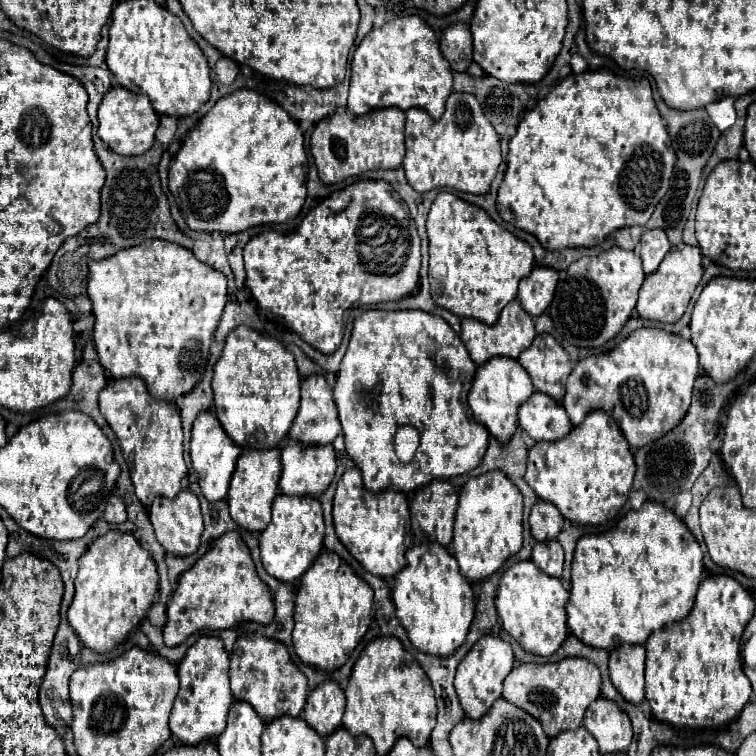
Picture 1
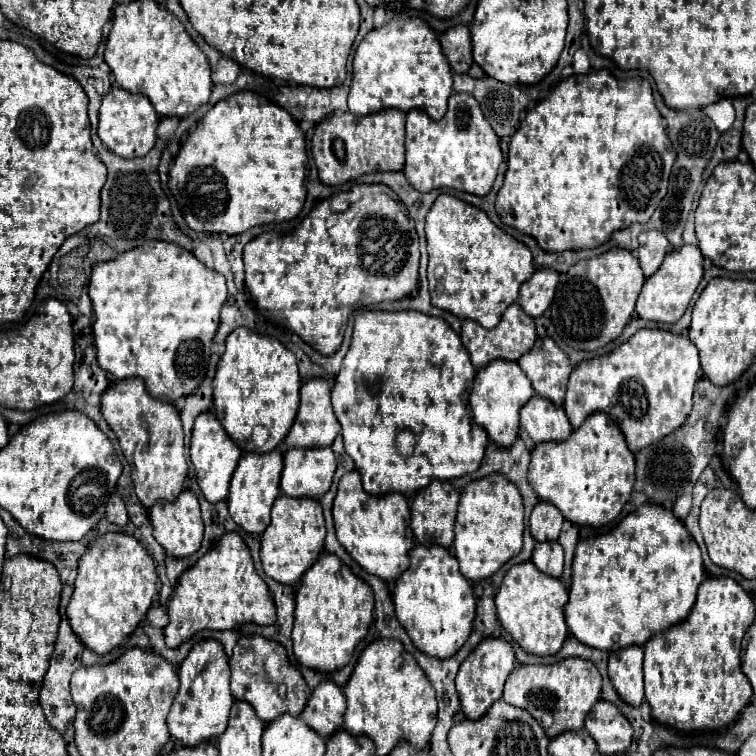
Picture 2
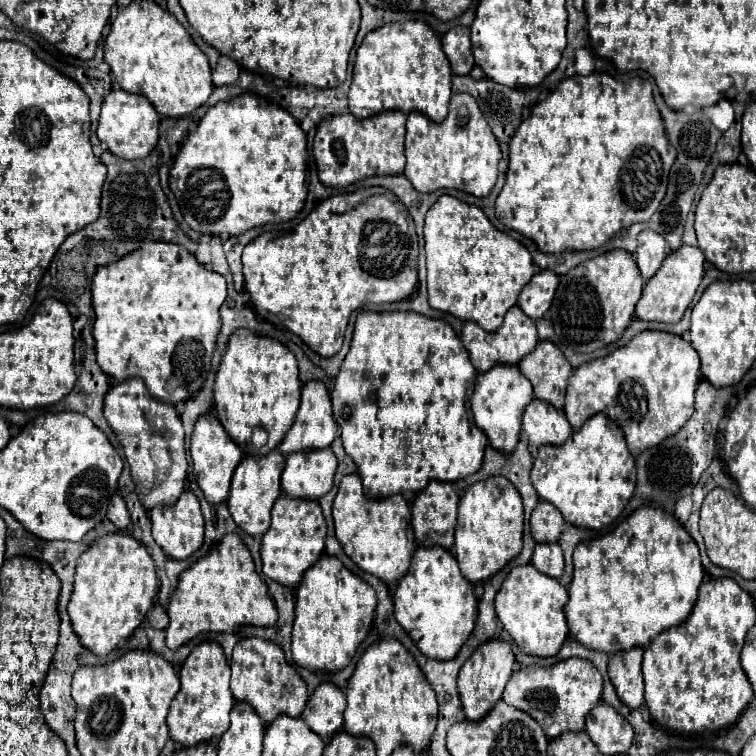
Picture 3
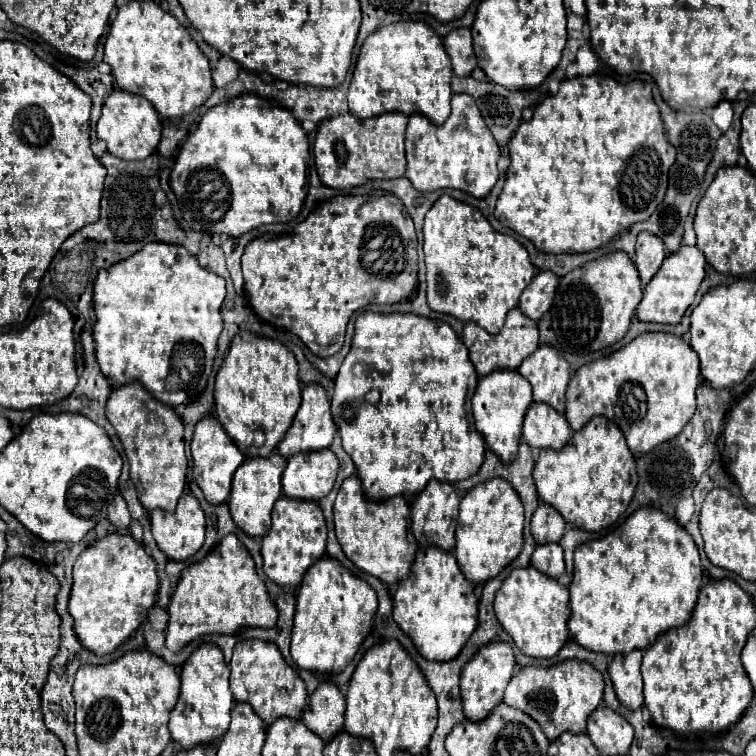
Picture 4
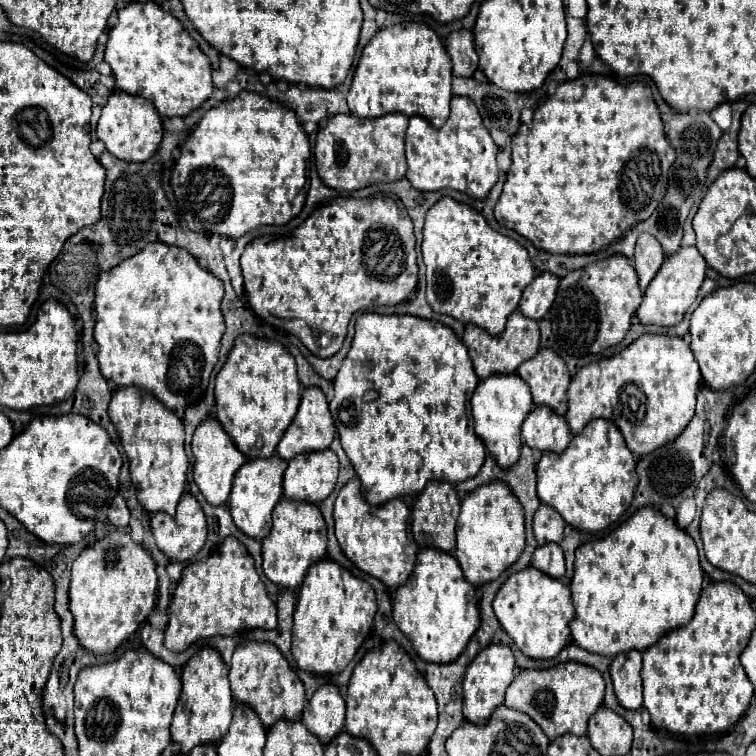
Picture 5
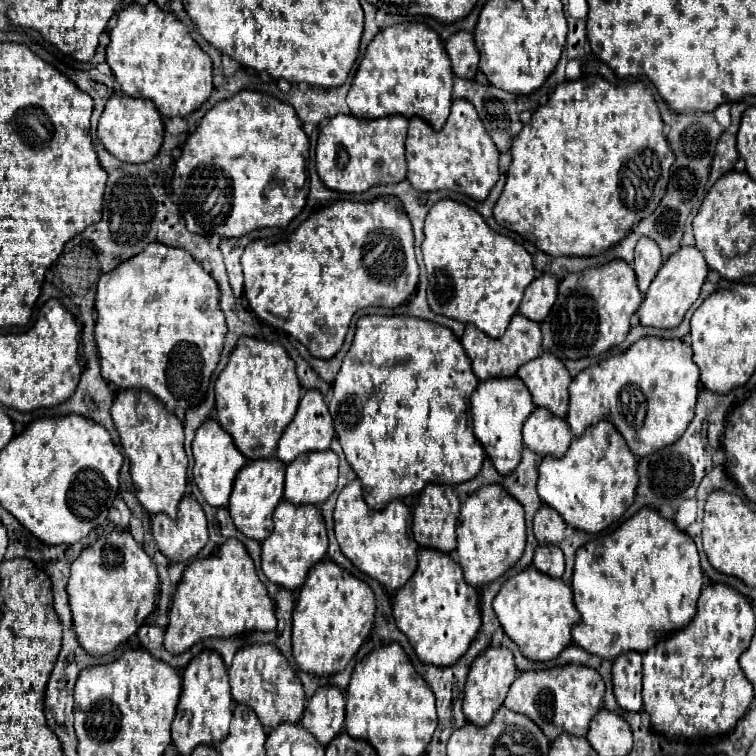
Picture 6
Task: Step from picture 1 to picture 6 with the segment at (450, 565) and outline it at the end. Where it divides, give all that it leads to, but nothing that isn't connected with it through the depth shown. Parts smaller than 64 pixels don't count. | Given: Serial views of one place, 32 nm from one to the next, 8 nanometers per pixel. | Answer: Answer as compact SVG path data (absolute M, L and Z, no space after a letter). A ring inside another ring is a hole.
M418 552L416 574L396 592L392 606L396 626L410 640L418 660L438 668L448 668L462 658L482 624L476 588L466 584L458 562L444 552Z

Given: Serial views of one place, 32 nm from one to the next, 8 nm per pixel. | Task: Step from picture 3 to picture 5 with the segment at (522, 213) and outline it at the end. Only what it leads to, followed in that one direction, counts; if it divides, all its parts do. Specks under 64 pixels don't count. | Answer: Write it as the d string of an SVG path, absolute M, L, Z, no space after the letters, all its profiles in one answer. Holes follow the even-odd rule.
M582 74L576 80L566 80L556 88L556 94L550 96L540 108L534 110L532 124L522 124L520 132L512 138L512 166L508 170L508 178L502 190L500 200L494 206L494 216L500 226L510 228L518 232L520 236L528 238L538 250L544 250L548 254L594 254L602 250L604 246L620 240L634 224L646 220L656 206L662 202L666 194L666 184L668 184L668 168L674 162L674 148L668 144L666 134L664 134L664 124L660 120L658 106L652 98L652 90L644 82L630 82L626 86L604 78L600 74Z

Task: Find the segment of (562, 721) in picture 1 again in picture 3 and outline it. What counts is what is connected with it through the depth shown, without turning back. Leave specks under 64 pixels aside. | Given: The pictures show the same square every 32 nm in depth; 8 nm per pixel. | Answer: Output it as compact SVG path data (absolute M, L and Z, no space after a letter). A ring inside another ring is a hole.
M568 658L554 666L524 666L512 674L504 690L504 702L530 714L552 740L562 732L580 732L588 712L602 702L602 676L588 660Z

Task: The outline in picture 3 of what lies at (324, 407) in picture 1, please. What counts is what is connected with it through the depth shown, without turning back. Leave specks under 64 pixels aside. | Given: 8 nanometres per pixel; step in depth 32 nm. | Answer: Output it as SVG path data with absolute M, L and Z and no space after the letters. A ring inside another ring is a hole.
M314 380L312 384L304 384L300 410L278 450L288 456L300 450L328 448L336 438L336 430L338 426L332 416L330 394L324 384Z

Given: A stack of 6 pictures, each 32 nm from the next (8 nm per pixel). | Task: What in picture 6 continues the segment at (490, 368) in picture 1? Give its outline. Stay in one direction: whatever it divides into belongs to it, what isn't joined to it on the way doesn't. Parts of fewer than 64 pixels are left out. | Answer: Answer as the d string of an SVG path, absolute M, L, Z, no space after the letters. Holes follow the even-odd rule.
M490 378L480 382L470 398L470 412L474 418L474 434L484 446L488 458L500 474L512 474L522 460L522 426L536 406L528 396L528 388L520 384L520 378Z

